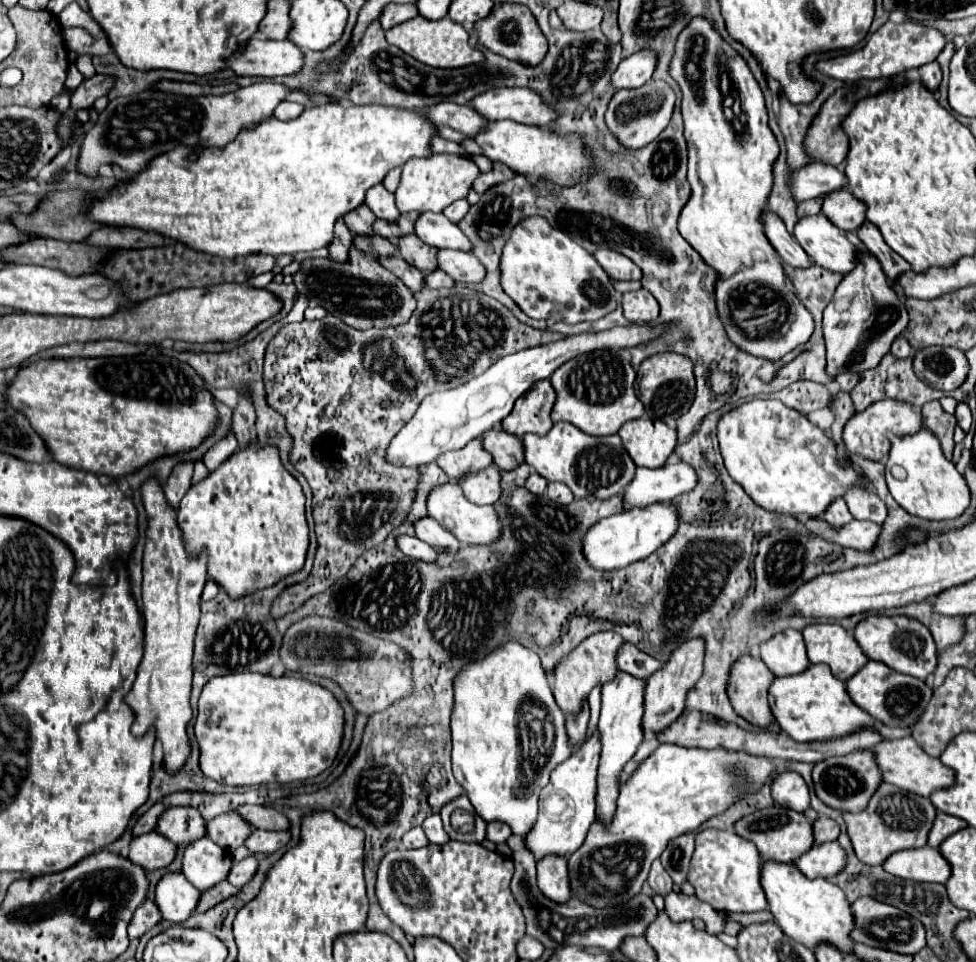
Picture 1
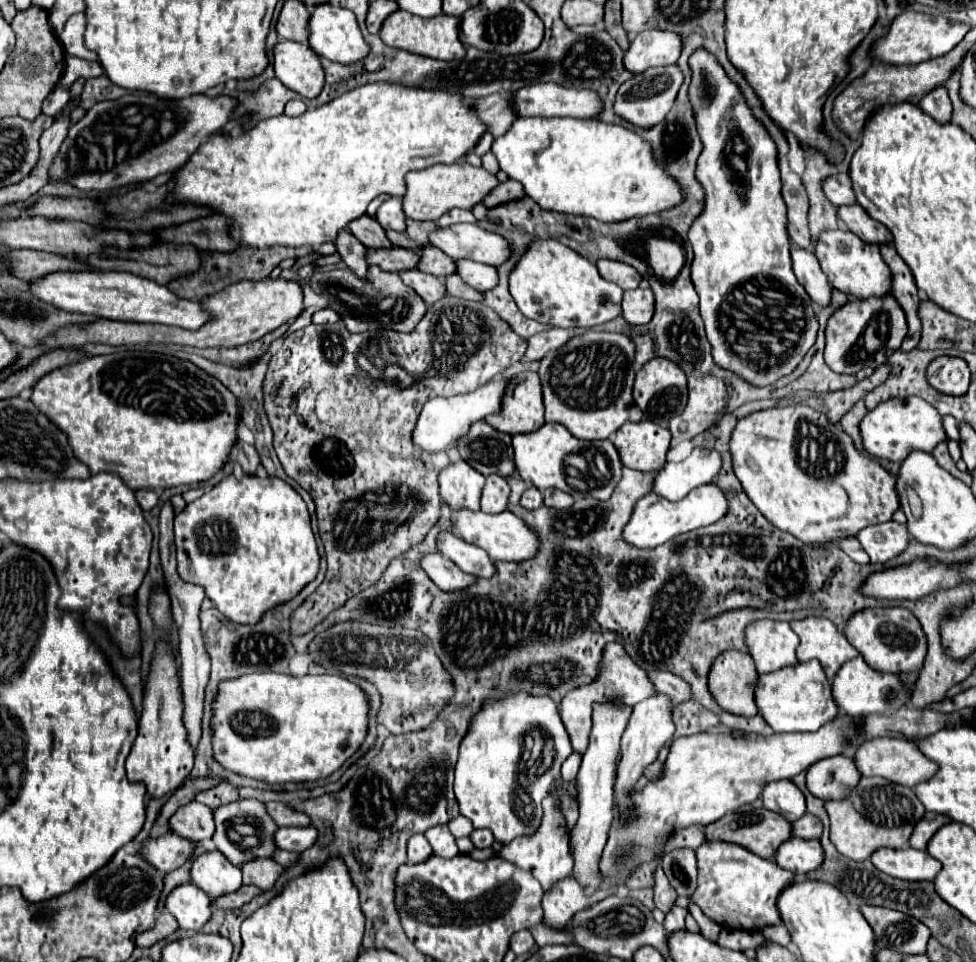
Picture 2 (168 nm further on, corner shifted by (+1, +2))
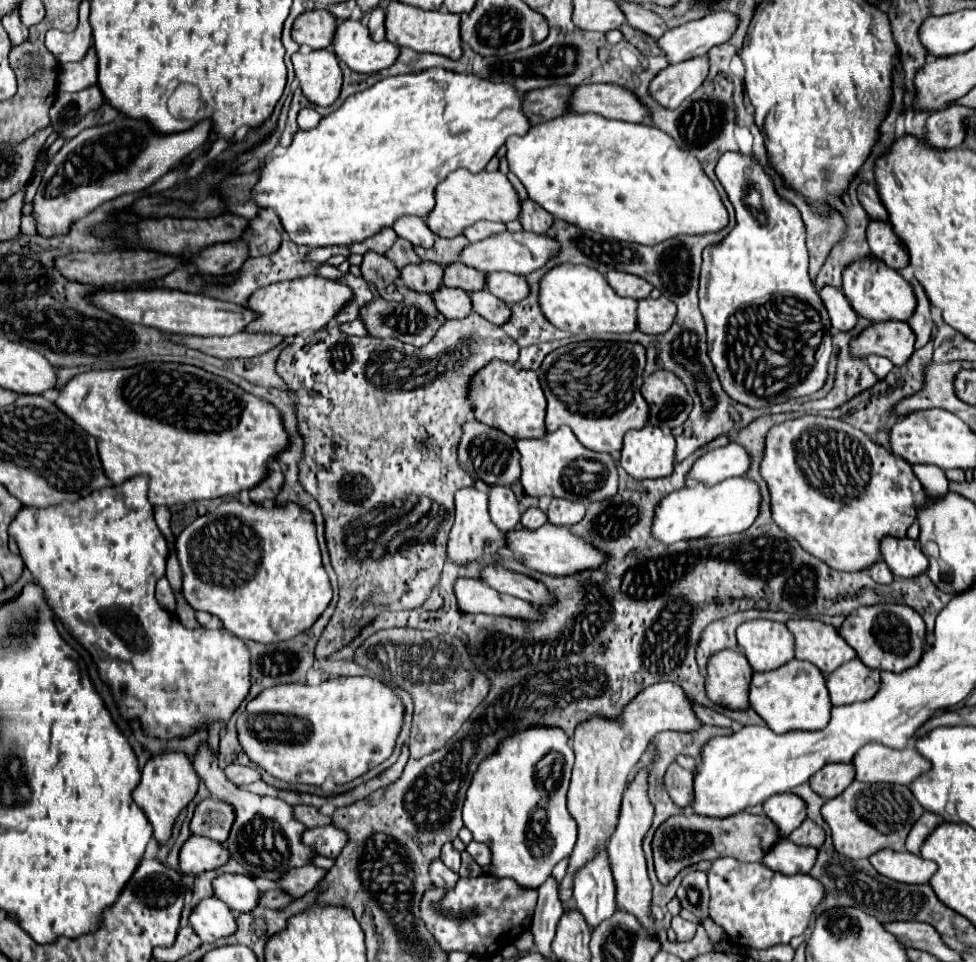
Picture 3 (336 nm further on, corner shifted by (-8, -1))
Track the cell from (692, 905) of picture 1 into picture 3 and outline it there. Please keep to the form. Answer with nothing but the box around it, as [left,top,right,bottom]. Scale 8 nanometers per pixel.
[671,916,695,942]

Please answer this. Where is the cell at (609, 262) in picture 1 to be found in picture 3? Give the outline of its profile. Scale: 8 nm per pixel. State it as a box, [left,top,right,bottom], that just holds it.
[605,270,653,300]

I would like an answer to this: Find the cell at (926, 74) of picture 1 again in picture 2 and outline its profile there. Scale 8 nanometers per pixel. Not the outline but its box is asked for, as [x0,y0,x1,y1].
[920,87,952,123]

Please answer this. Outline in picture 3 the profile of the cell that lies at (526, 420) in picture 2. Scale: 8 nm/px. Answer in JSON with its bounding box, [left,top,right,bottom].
[471,360,547,438]

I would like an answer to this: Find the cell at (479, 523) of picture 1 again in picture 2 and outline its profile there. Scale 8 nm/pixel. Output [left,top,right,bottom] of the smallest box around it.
[454,509,540,561]

